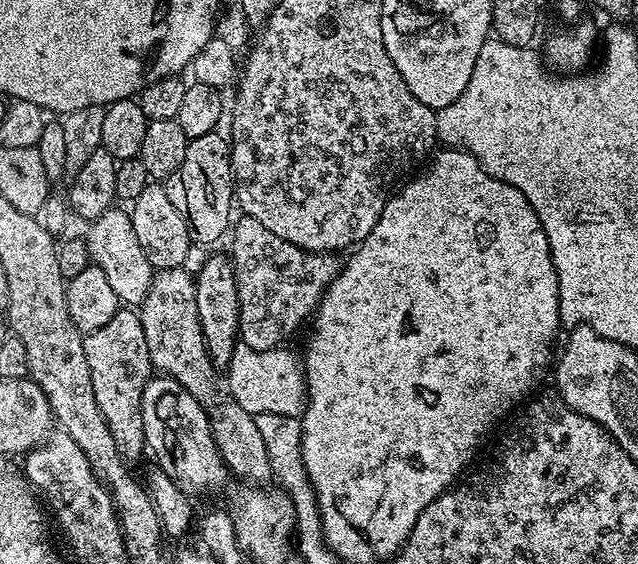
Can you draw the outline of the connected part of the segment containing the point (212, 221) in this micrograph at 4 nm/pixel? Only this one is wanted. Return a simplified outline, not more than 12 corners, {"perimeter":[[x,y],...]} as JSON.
{"perimeter":[[189,139],[164,182],[195,243],[218,242],[236,202],[230,144]]}

